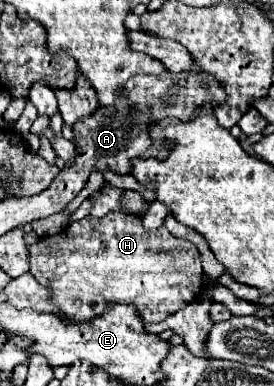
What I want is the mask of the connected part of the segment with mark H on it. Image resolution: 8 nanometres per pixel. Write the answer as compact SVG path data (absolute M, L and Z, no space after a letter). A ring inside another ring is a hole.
M108 213L102 219L84 217L82 221L68 225L64 231L30 245L30 273L52 291L54 305L58 305L66 317L76 321L98 317L104 313L106 305L128 303L138 309L146 323L158 323L182 309L182 305L194 301L194 297L200 297L204 287L200 253L190 241L176 239L166 227L146 231L138 217L124 213Z

